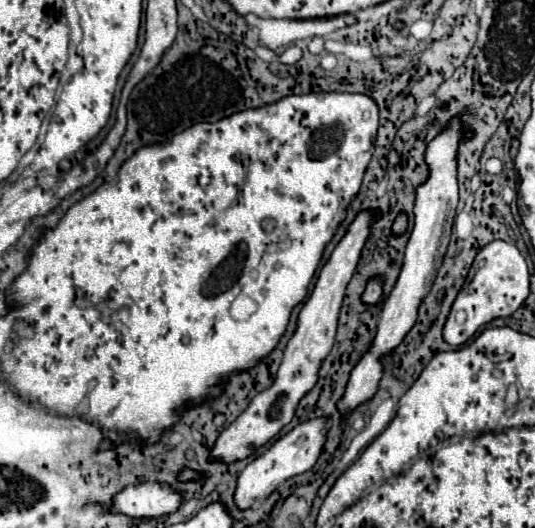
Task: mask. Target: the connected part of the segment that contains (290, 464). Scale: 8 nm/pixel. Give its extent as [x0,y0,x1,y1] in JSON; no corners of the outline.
[235,417,329,509]

